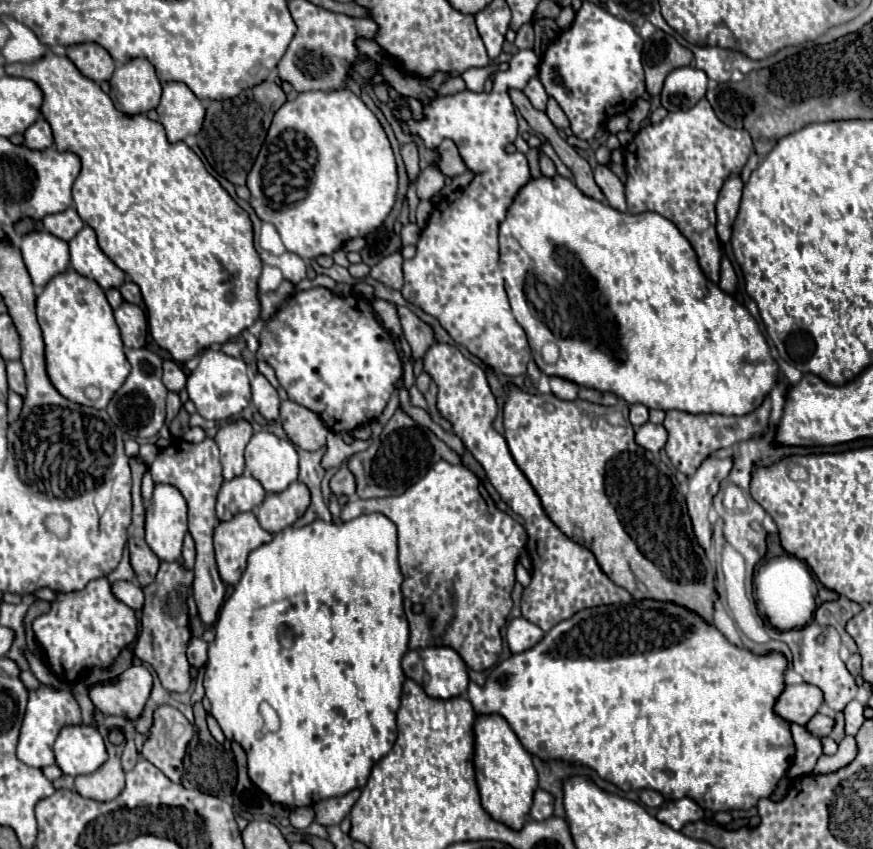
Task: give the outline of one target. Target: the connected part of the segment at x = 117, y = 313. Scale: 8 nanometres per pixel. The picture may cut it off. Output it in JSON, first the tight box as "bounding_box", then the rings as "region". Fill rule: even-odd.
{"bounding_box":[114,302,148,348],"region":[[[124,302],[118,310],[114,310],[114,318],[126,348],[142,348],[146,344],[148,324],[144,312],[138,306]]]}

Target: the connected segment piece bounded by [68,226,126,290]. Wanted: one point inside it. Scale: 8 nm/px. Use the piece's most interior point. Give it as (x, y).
(86, 258)

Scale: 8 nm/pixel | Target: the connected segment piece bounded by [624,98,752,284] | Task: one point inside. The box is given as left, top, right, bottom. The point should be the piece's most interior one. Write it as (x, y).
(679, 166)

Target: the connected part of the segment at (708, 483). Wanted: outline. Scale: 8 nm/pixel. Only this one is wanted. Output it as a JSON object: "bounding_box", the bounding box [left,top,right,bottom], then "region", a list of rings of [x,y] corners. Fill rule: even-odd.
{"bounding_box":[686,454,734,550],"region":[[[710,454],[700,464],[696,474],[688,478],[686,504],[688,504],[688,512],[690,512],[698,542],[706,550],[710,548],[710,540],[712,540],[712,526],[708,522],[708,510],[712,508],[712,498],[716,496],[720,482],[730,474],[732,466],[734,466],[734,454],[726,458],[718,458]]]}

